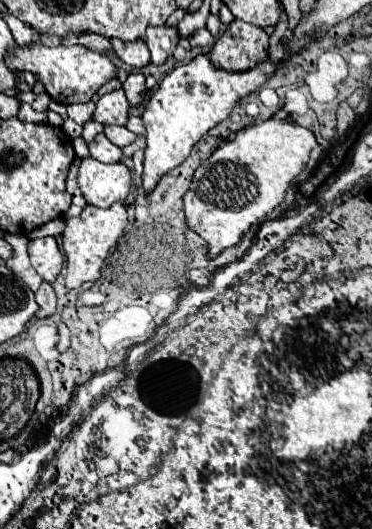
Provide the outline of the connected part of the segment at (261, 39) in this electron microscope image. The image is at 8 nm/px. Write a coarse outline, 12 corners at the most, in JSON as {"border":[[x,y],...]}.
{"border":[[233,19],[211,61],[245,71],[265,59],[269,35]]}

